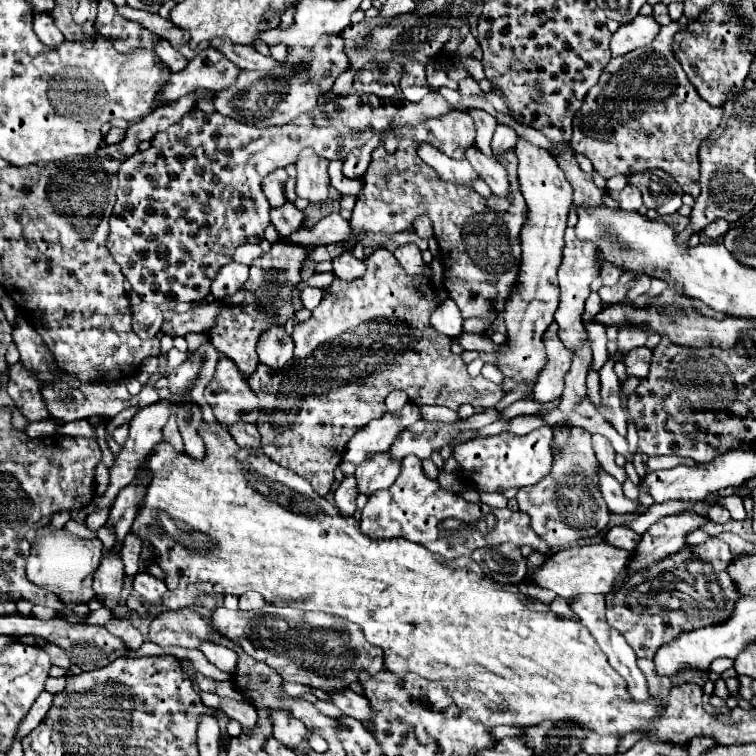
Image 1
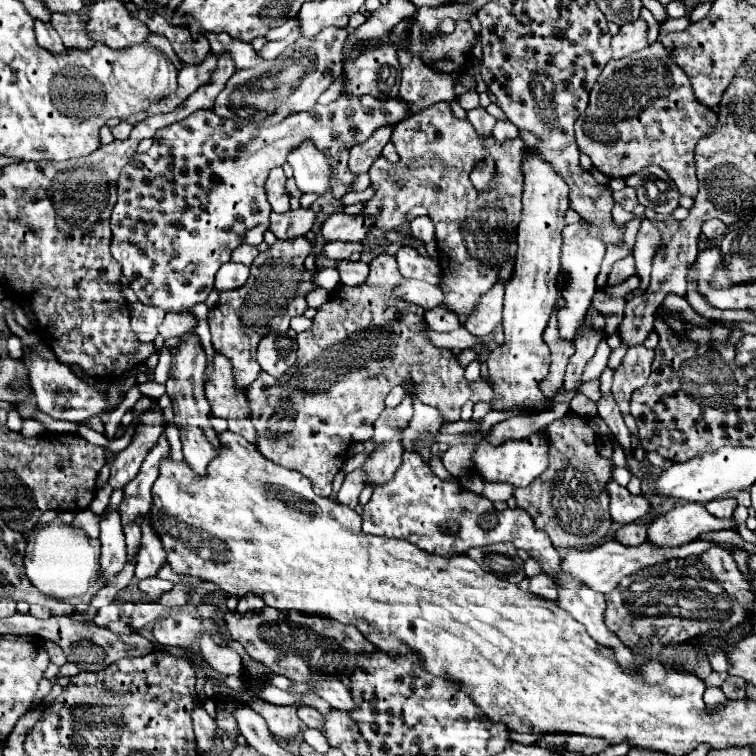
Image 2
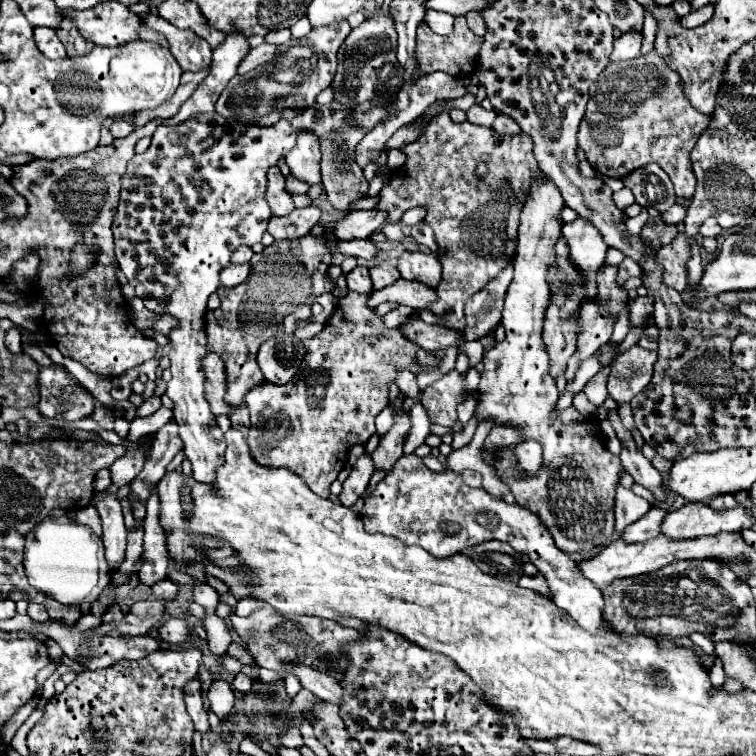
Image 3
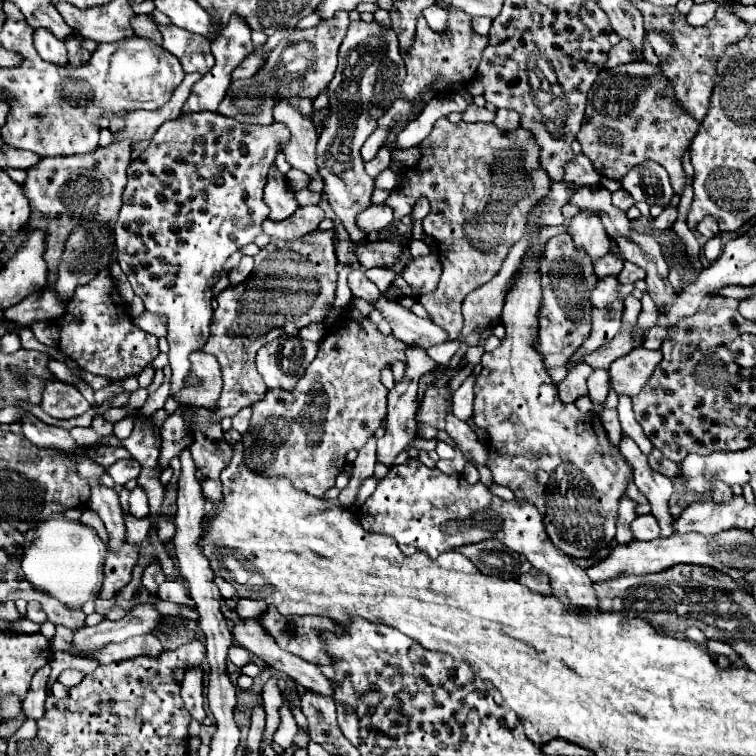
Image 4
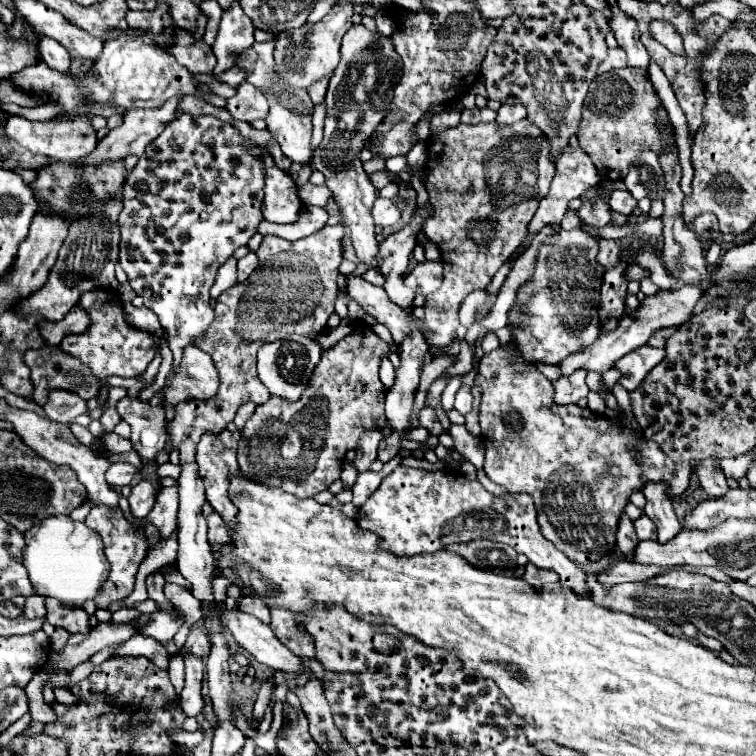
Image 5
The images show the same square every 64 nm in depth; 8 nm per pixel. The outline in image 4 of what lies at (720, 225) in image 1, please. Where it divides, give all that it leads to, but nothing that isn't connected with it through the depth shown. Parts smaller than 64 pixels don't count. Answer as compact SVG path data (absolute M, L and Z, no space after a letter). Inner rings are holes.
M708 216L706 220L702 220L698 226L696 226L696 230L698 230L698 234L704 238L704 240L708 240L708 238L714 238L714 236L718 236L718 222L712 218L712 216Z

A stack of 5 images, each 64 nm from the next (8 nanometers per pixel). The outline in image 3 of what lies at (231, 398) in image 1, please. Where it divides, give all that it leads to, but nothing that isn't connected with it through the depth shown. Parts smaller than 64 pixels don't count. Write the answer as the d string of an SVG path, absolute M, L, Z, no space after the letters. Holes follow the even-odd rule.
M208 352L208 358L204 358L204 372L206 372L206 398L212 406L214 416L230 416L236 408L224 402L226 396L226 366L220 354Z

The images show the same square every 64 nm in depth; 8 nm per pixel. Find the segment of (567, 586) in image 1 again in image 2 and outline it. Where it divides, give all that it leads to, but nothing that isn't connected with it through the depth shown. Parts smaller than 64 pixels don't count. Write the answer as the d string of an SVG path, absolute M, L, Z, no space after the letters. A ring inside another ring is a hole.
M608 540L604 544L600 544L598 548L592 548L592 550L568 550L560 562L560 572L566 574L566 576L574 576L578 578L586 588L590 590L596 590L596 592L602 592L602 594L608 594L612 592L622 578L634 574L636 570L642 570L646 566L654 566L654 564L662 564L670 558L692 558L696 554L702 554L706 548L710 548L714 542L704 542L704 540L694 540L694 542L688 542L688 546L680 546L676 550L656 550L656 546L648 546L648 544L642 544L642 546L634 546L634 548L628 548L628 546L620 546L618 542L614 540Z

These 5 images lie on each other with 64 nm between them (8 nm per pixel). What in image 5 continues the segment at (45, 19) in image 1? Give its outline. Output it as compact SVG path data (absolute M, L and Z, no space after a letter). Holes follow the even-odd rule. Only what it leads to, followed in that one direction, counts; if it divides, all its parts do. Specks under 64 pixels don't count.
M42 34L38 38L38 44L36 46L40 50L42 62L46 62L48 66L52 66L58 72L68 72L70 54L68 54L68 50L60 42L56 42L56 40L52 40L52 38L48 38L48 36Z

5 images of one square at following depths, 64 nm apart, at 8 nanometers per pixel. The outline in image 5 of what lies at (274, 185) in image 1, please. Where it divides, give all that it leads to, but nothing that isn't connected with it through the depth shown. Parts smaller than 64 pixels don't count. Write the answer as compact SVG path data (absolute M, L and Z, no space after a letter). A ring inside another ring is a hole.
M272 160L266 162L266 186L264 186L264 218L268 222L296 222L302 202L298 198L298 188L286 172L282 172Z

